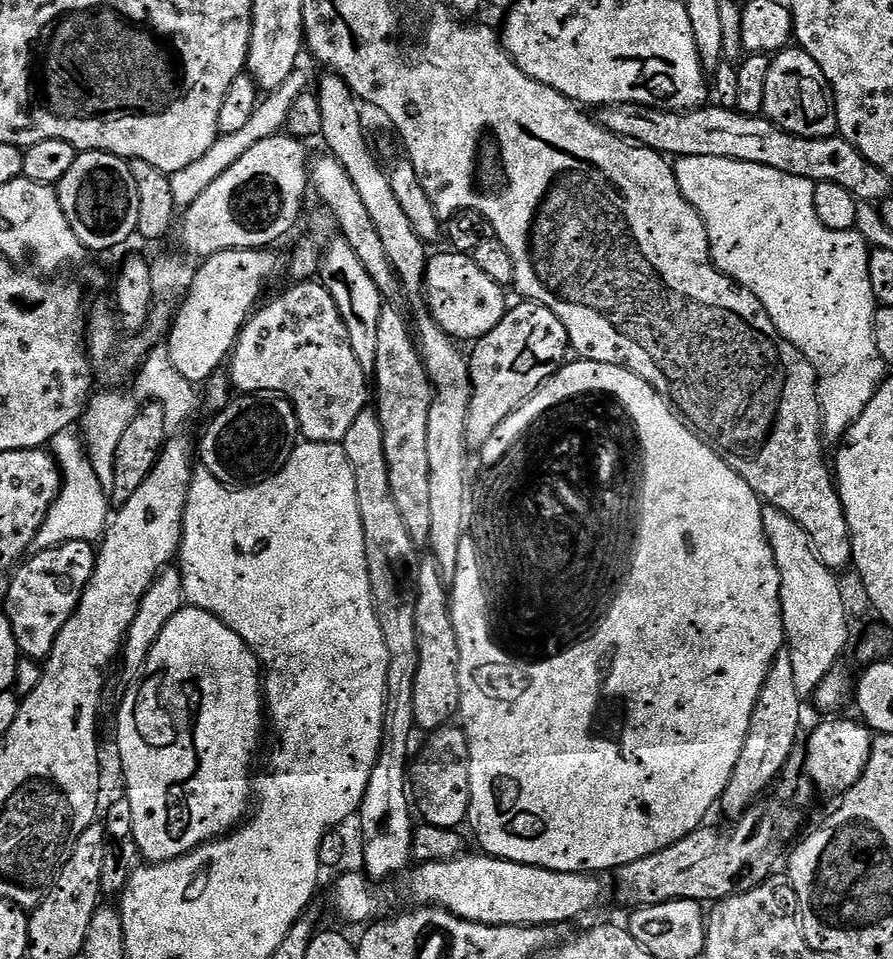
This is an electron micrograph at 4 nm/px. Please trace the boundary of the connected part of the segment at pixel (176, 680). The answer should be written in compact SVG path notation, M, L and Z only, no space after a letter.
M185 606L178 614L174 614L174 618L170 618L170 622L166 622L166 630L162 630L158 642L154 642L148 655L146 675L135 692L136 701L132 704L132 712L126 713L116 728L116 748L120 751L120 764L124 767L124 784L128 787L126 798L130 802L134 818L134 838L138 838L141 857L154 864L164 864L167 860L177 860L180 856L185 856L201 844L211 844L213 840L228 835L241 827L242 821L249 815L248 795L253 795L254 784L251 779L248 781L248 771L251 770L252 759L260 748L260 735L264 728L266 732L266 696L262 691L262 665L252 647L238 633L230 630L230 626L226 626L206 610Z

